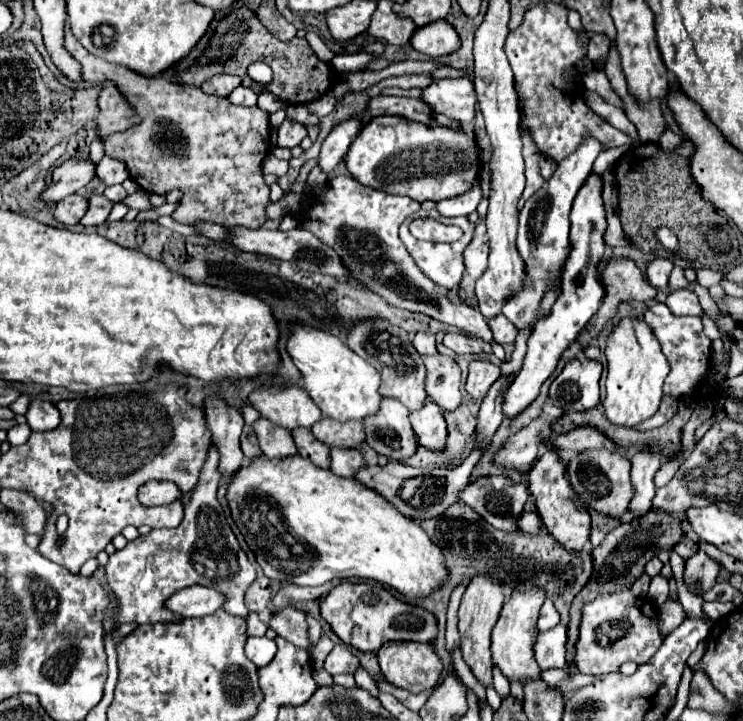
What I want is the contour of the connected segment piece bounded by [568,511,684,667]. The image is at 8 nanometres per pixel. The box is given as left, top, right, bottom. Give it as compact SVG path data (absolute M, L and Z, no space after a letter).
M648 511L648 515L640 515L640 519L630 519L622 525L618 525L614 531L606 535L606 539L594 547L592 559L594 559L594 573L590 577L590 583L574 597L570 607L570 621L568 621L568 667L574 665L574 651L576 651L576 639L580 633L580 613L582 607L602 595L628 589L642 573L644 565L658 555L660 551L672 551L672 547L684 537L680 519L674 519L672 515L664 511Z

